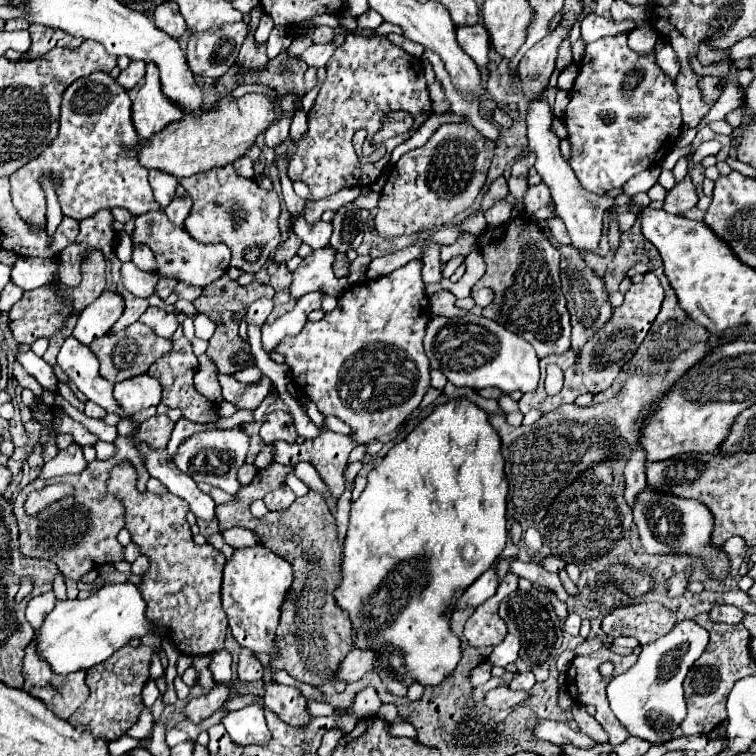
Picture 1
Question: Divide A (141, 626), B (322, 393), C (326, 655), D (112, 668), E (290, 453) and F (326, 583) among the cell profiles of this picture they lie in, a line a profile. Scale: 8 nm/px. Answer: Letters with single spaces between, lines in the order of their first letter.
A
B
C F
D
E

